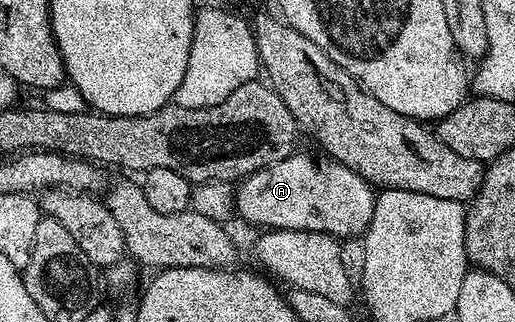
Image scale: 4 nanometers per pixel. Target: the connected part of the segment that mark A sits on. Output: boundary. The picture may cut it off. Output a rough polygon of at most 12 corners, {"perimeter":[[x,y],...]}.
{"perimeter":[[291,153],[245,176],[235,212],[258,229],[361,236],[375,188]]}

